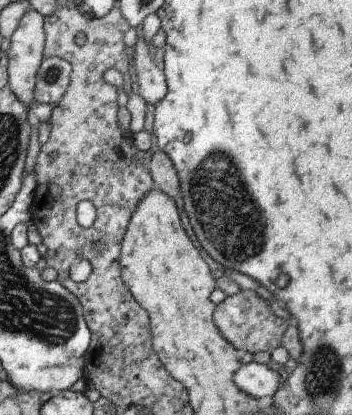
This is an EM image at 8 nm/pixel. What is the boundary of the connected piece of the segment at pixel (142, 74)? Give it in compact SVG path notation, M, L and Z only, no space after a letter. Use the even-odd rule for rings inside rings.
M140 26L135 29L137 39L132 45L133 55L130 59L134 63L132 68L136 72L138 84L136 93L145 104L154 105L160 102L166 94L165 77L163 71L154 62L150 42L142 38Z

